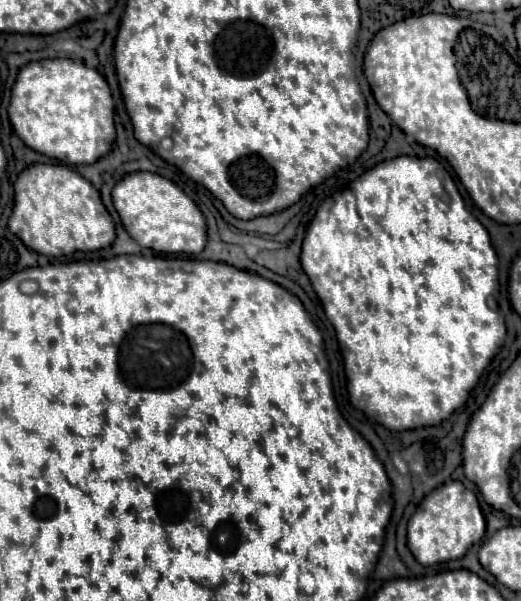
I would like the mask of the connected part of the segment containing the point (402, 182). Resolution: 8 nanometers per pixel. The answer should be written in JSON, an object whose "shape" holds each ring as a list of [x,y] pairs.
{"shape":[[[399,155],[395,159],[383,161],[373,169],[365,171],[359,179],[355,179],[347,189],[331,195],[323,201],[305,233],[303,239],[303,253],[301,253],[303,271],[309,275],[311,285],[317,297],[323,303],[327,319],[333,323],[337,331],[339,349],[343,353],[345,375],[347,375],[347,389],[349,401],[353,407],[369,415],[371,419],[379,421],[391,431],[405,431],[425,425],[439,425],[447,419],[457,407],[461,407],[469,395],[469,391],[477,385],[483,369],[489,365],[493,355],[501,349],[505,339],[504,318],[501,315],[497,302],[491,295],[497,285],[497,255],[491,247],[491,239],[487,229],[467,211],[461,193],[453,177],[447,169],[433,157],[409,157]]]}

